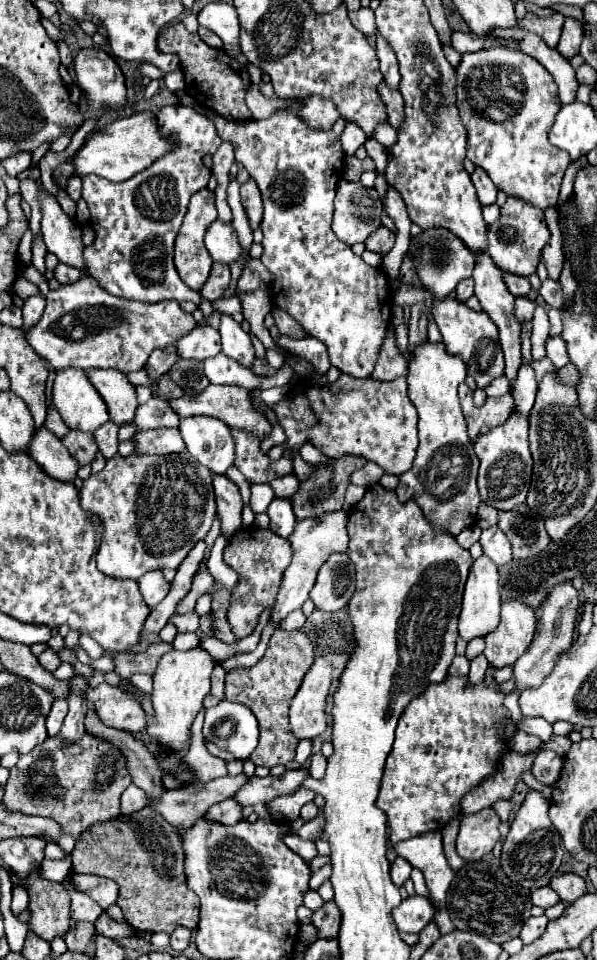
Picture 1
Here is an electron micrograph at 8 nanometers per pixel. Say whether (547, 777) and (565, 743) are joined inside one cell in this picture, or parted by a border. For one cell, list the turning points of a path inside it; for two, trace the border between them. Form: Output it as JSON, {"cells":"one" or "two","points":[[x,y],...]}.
{"cells":"two","points":[[536,753],[539,750],[543,749],[547,751],[555,751],[558,755],[564,756]]}

